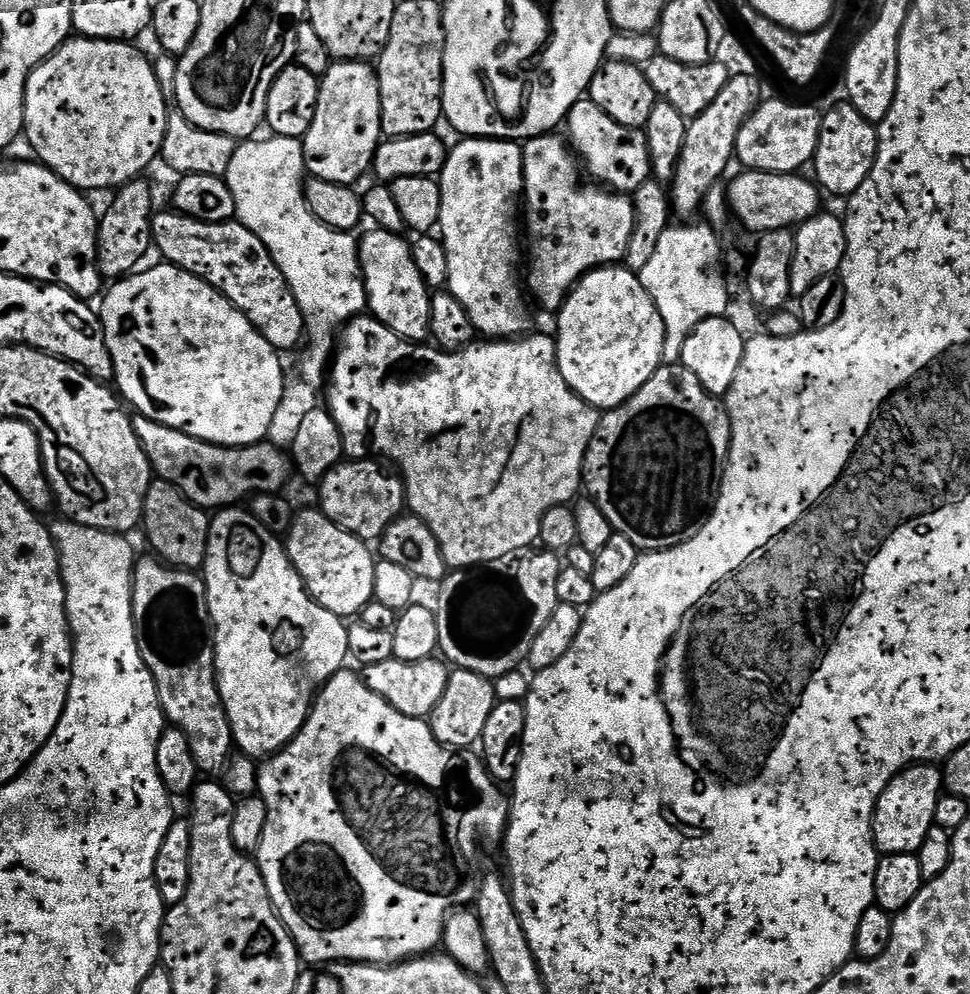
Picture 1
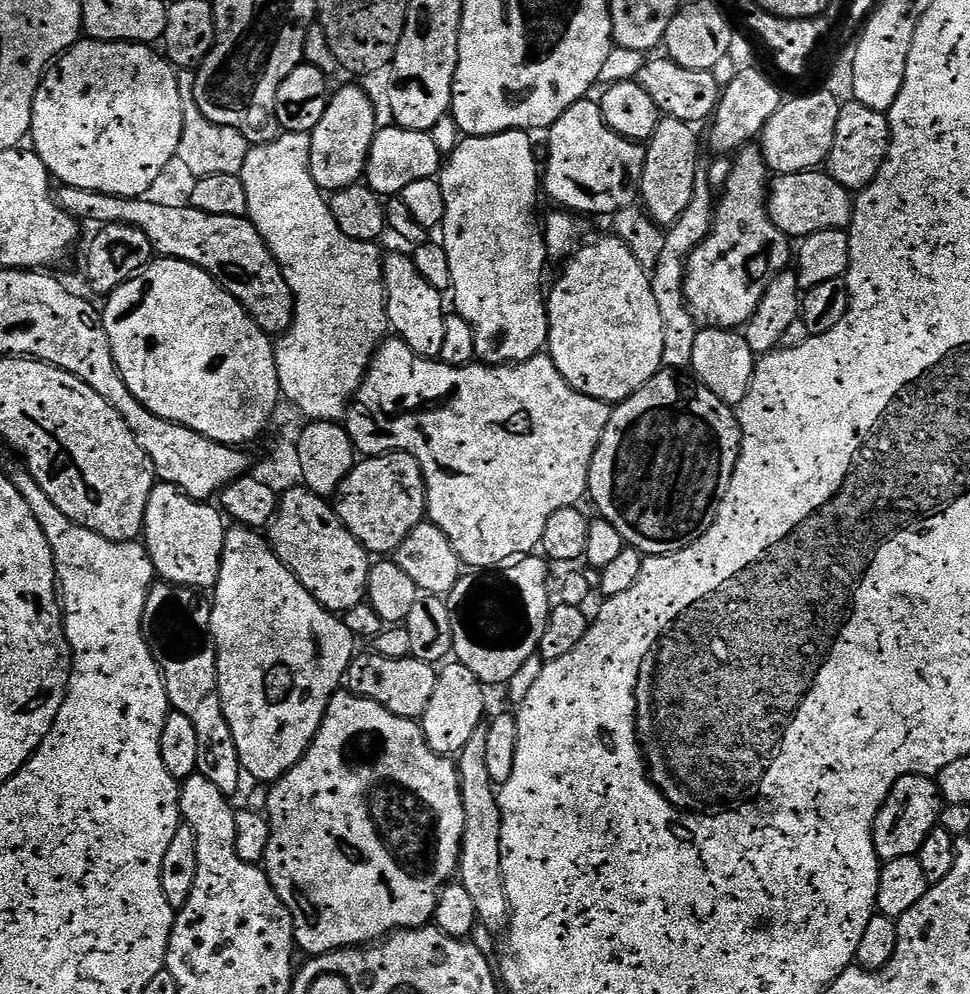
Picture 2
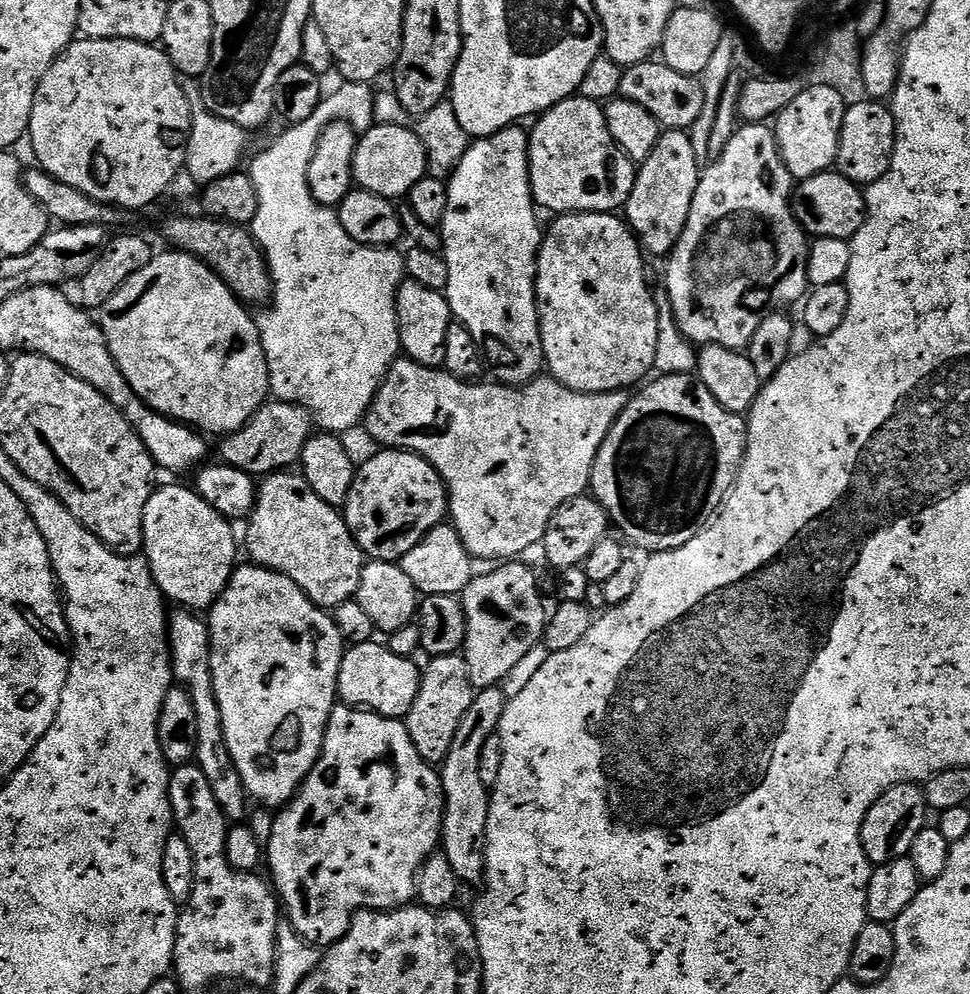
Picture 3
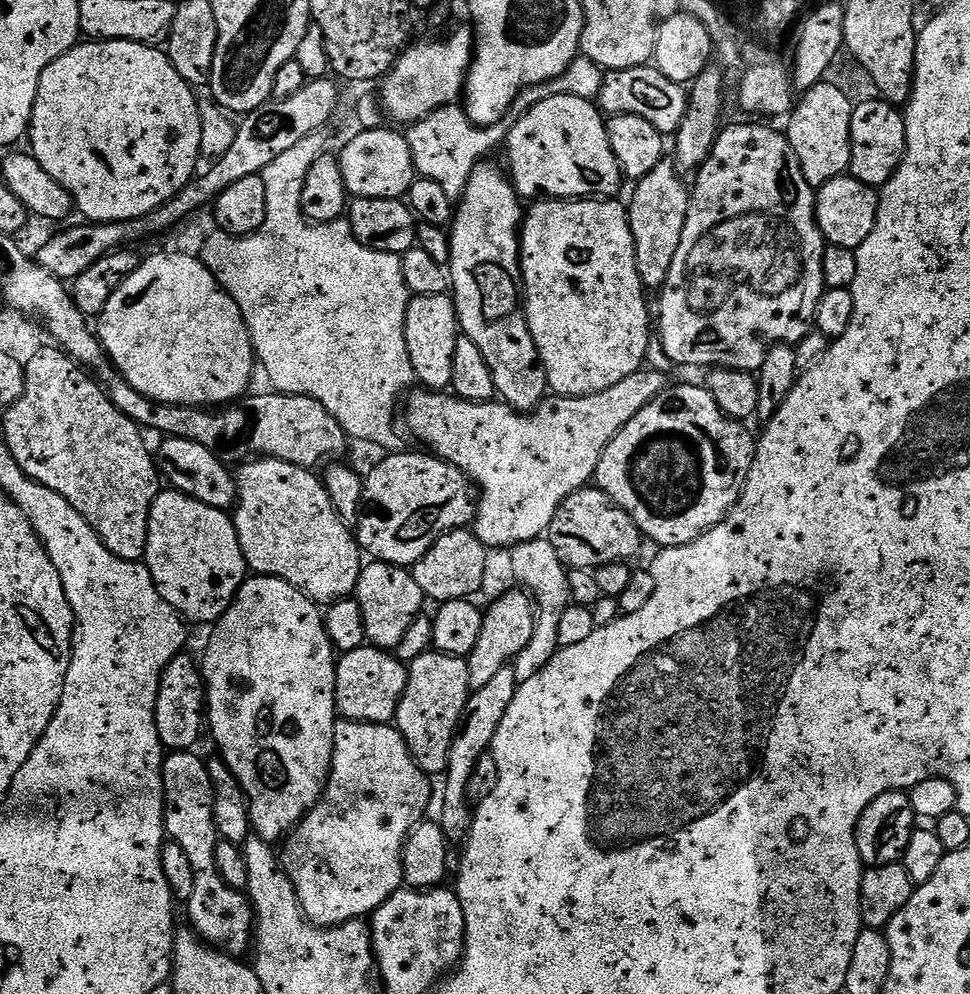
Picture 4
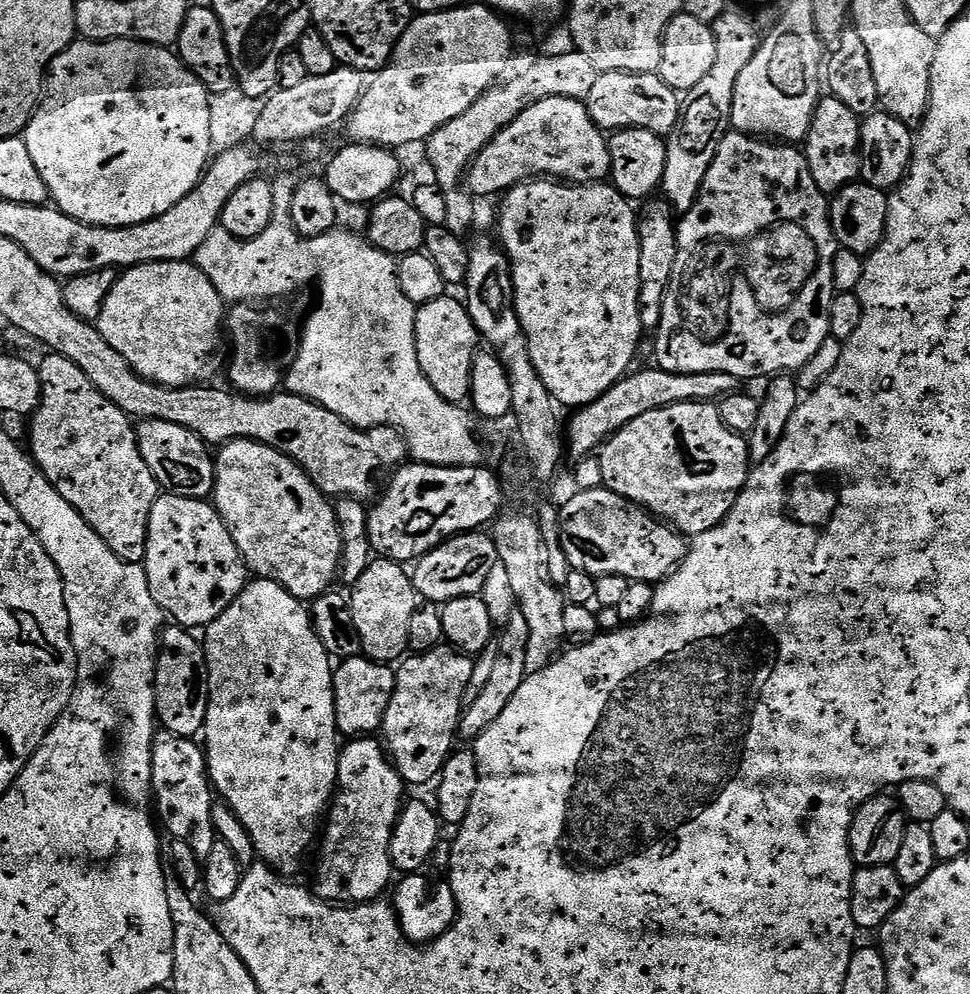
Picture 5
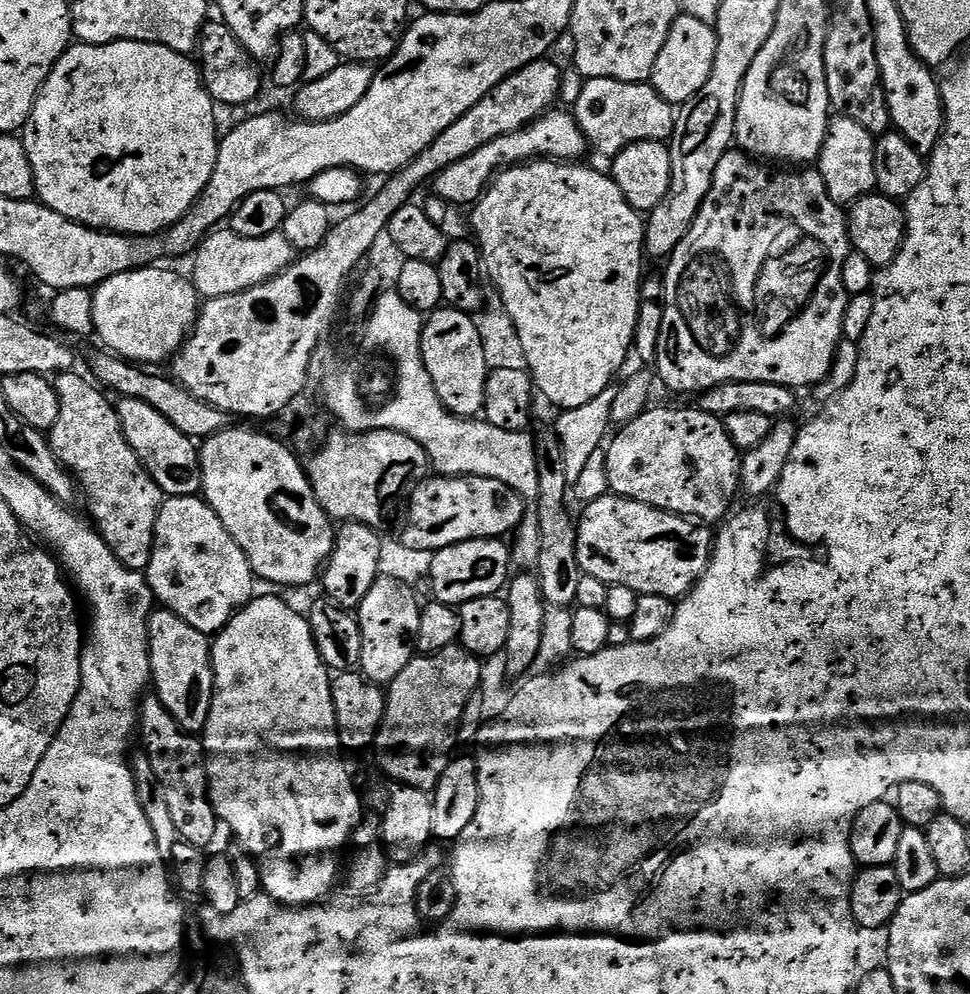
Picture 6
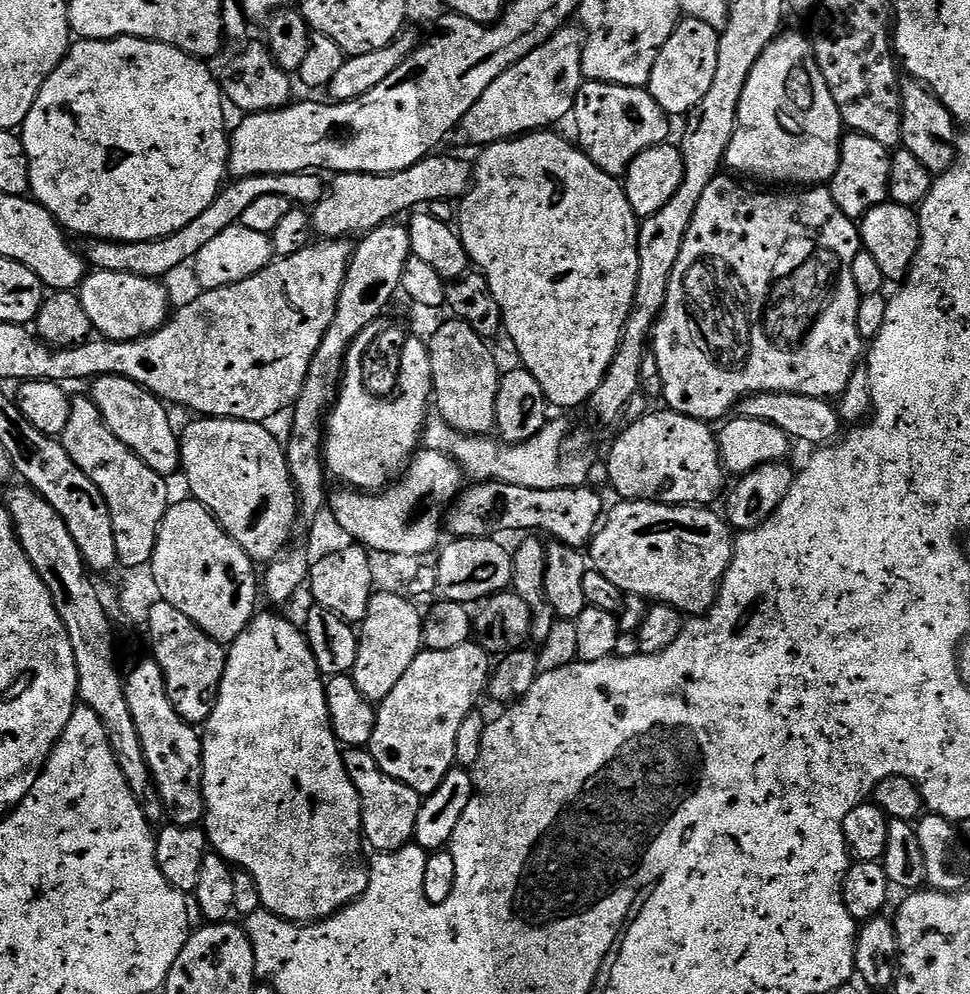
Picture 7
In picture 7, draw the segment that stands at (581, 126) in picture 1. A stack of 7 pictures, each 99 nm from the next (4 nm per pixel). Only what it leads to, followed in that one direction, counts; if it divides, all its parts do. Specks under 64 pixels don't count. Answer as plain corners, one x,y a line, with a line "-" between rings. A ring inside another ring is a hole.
428,155
401,172
337,175
333,179
336,181
330,184
321,200
311,209
315,235
326,240
356,238
379,228
381,224
395,221
399,212
411,213
421,206
431,205
434,200
459,201
472,187
473,165
456,156
440,155

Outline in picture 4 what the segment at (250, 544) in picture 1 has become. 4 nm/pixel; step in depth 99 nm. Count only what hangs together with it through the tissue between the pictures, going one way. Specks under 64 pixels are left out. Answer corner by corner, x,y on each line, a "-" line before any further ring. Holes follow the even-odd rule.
249,575
236,591
236,599
229,604
223,616
216,621
212,637
208,640
208,649
202,659
202,671
204,674
204,686
206,689
206,724
212,728
212,736
220,747
219,759
233,774
236,781
242,786
244,797
248,799
248,812
252,815
252,826
255,835
261,836
266,841
283,841
295,829
296,825
311,812
316,801
324,794
324,786
328,782
328,776
332,772
332,751
334,750
334,738
338,713
336,711
336,662
338,653
333,648
328,631
324,625
324,617
321,609
306,594
302,594
290,582
282,582
273,576

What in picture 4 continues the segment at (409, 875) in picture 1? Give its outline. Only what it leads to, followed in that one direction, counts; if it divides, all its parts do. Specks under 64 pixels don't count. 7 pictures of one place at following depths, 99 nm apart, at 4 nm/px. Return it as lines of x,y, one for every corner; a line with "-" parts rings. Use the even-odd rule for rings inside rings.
341,719
336,726
332,772
324,794
311,812
296,825
282,848
282,867
300,901
300,909
311,924
335,928
351,920
371,917
404,884
404,841
425,819
432,800
429,773
423,772
410,754
399,728
392,724
360,724

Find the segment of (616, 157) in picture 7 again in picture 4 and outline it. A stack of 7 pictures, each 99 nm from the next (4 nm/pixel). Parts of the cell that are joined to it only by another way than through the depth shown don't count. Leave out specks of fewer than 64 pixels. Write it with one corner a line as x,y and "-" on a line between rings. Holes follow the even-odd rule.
655,66
609,71
604,77
604,85
598,97
601,113
609,117
634,114
638,118
646,118
650,126
665,134
675,134
682,126
687,105
688,92
685,85
670,82
670,78
666,78
666,74
662,74

